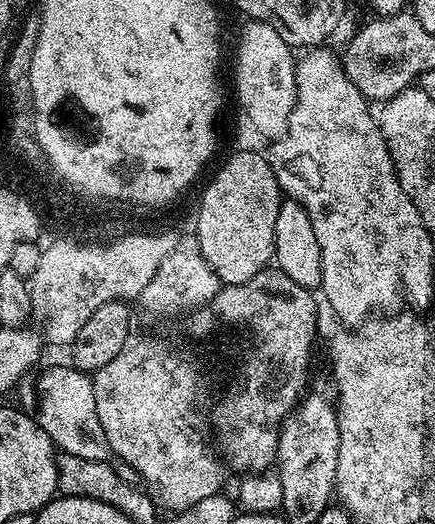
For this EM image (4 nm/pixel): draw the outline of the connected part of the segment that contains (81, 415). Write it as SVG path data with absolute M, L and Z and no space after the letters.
M68 364L48 369L38 380L36 398L37 422L61 453L82 456L82 460L109 461L110 448L98 420L92 379L85 371Z

